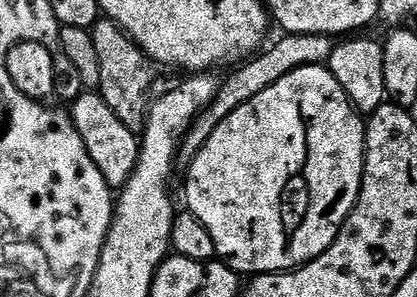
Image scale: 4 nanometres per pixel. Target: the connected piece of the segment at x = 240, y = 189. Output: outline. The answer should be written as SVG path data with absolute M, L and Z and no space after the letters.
M325 65L297 68L287 73L287 77L275 81L275 85L251 97L251 101L239 105L239 109L235 109L223 122L217 124L203 146L197 150L197 154L192 156L190 163L193 164L185 175L185 203L189 206L186 207L188 214L194 215L205 226L207 233L211 233L211 241L215 241L217 246L217 259L237 272L238 276L256 277L273 272L295 271L321 256L335 241L361 192L365 168L365 124L366 120L355 110L343 85L335 81L335 77Z

